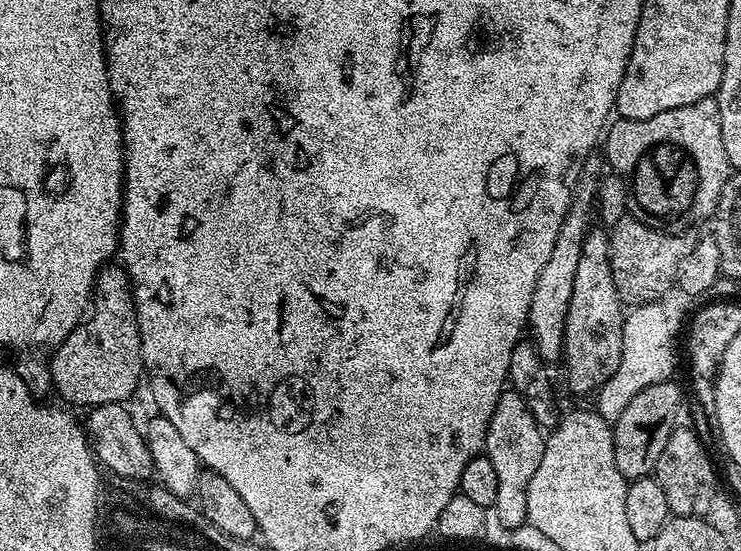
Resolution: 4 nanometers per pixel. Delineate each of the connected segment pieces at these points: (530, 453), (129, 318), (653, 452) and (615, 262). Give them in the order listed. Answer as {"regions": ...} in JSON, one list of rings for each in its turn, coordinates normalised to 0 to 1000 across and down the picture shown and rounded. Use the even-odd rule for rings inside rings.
{"regions":[[[[682,708],[667,737],[652,819],[672,860],[672,904],[667,917],[667,936],[668,942],[671,936],[686,962],[692,962],[711,946],[710,889],[715,882],[715,868],[721,868],[721,853],[726,853],[731,838],[735,797],[729,770],[721,751],[715,751],[711,724],[695,708]]],[[[173,543],[170,563],[135,563],[134,555],[126,550],[121,572],[73,633],[63,664],[69,702],[88,726],[88,735],[109,733],[113,739],[111,742],[123,744],[140,730],[185,717],[188,704],[184,702],[189,697],[189,682],[192,690],[196,681],[196,672],[189,633],[184,552],[175,552]]],[[[911,688],[895,690],[872,701],[866,715],[856,715],[850,737],[826,770],[829,838],[839,853],[843,871],[852,875],[864,864],[880,864],[907,782],[914,777],[918,755],[918,704]]],[[[852,388],[842,392],[823,417],[823,490],[838,546],[848,555],[895,546],[895,537],[914,514],[918,485],[935,441],[928,425],[892,421]]]]}

